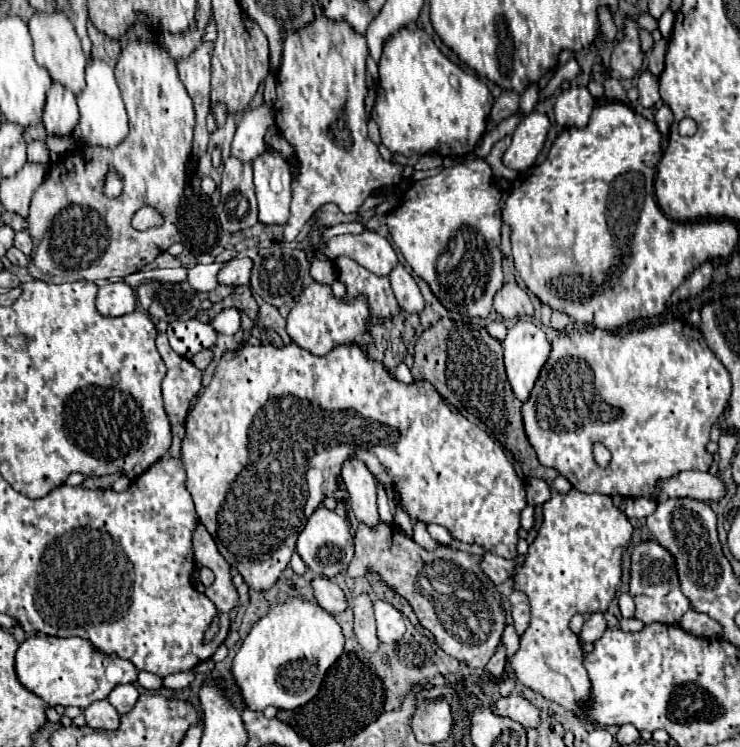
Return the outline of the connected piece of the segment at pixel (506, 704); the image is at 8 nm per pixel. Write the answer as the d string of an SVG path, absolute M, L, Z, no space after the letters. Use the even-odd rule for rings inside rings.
M509 695L509 697L495 701L495 713L501 717L519 721L525 729L537 727L541 721L541 711L531 701L519 697L519 695Z

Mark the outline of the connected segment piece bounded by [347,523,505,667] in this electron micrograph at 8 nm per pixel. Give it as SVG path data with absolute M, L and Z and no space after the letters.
M379 523L375 529L367 525L359 525L355 531L354 557L347 567L347 575L351 579L365 577L367 571L373 571L379 575L379 579L397 591L401 597L409 601L413 607L413 613L417 615L421 627L433 633L437 645L451 657L455 657L459 663L465 663L467 667L485 667L491 659L503 629L505 629L505 611L501 607L501 595L491 583L491 579L479 569L479 557L469 555L463 551L449 549L447 545L439 545L435 551L425 551L419 547L413 539L407 539L397 531L393 525Z

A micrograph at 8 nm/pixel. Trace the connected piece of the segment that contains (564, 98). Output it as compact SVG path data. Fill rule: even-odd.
M571 87L555 101L555 121L561 127L585 127L595 107L595 99L587 87Z

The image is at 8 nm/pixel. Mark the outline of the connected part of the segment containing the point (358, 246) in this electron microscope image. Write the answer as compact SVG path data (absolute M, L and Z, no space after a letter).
M365 229L359 235L339 235L327 241L325 247L319 247L315 255L319 259L335 259L339 255L347 255L365 269L369 269L371 273L381 277L387 277L399 263L391 243L369 229Z

